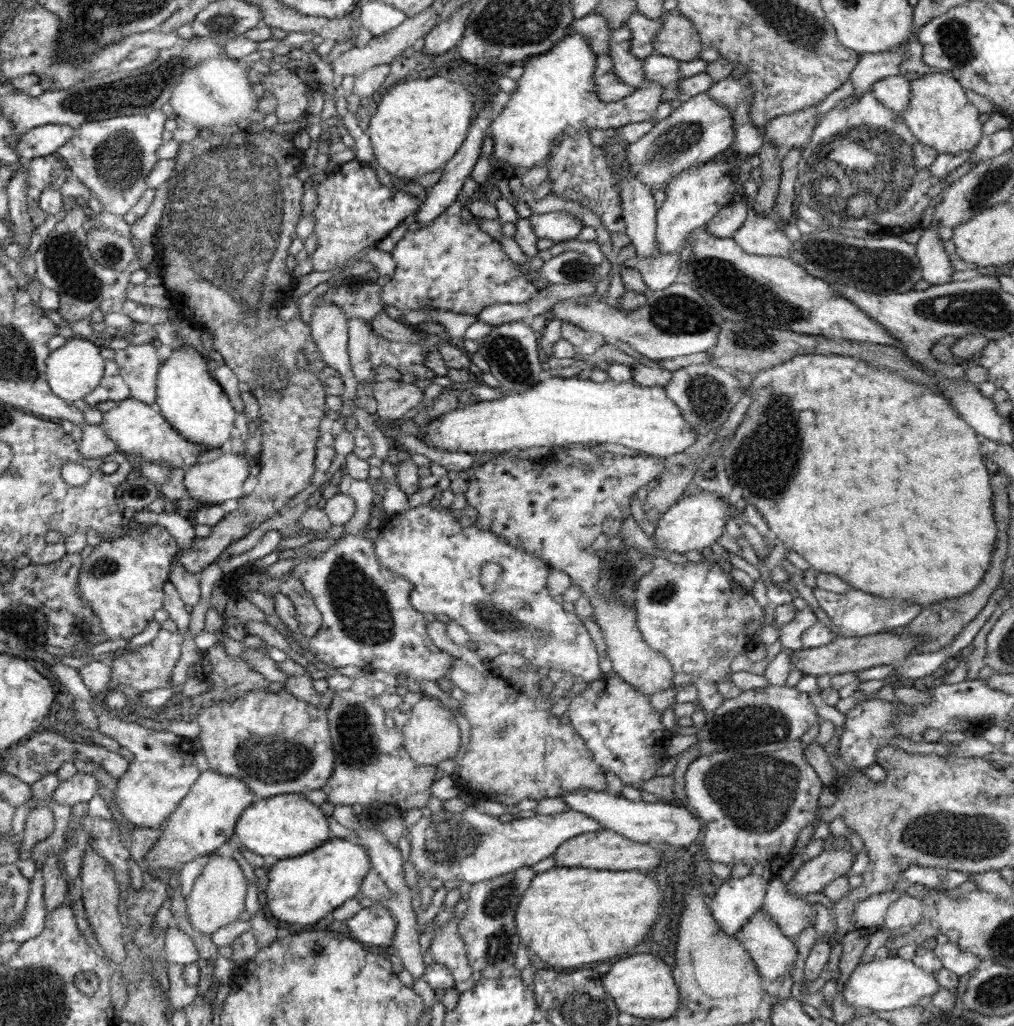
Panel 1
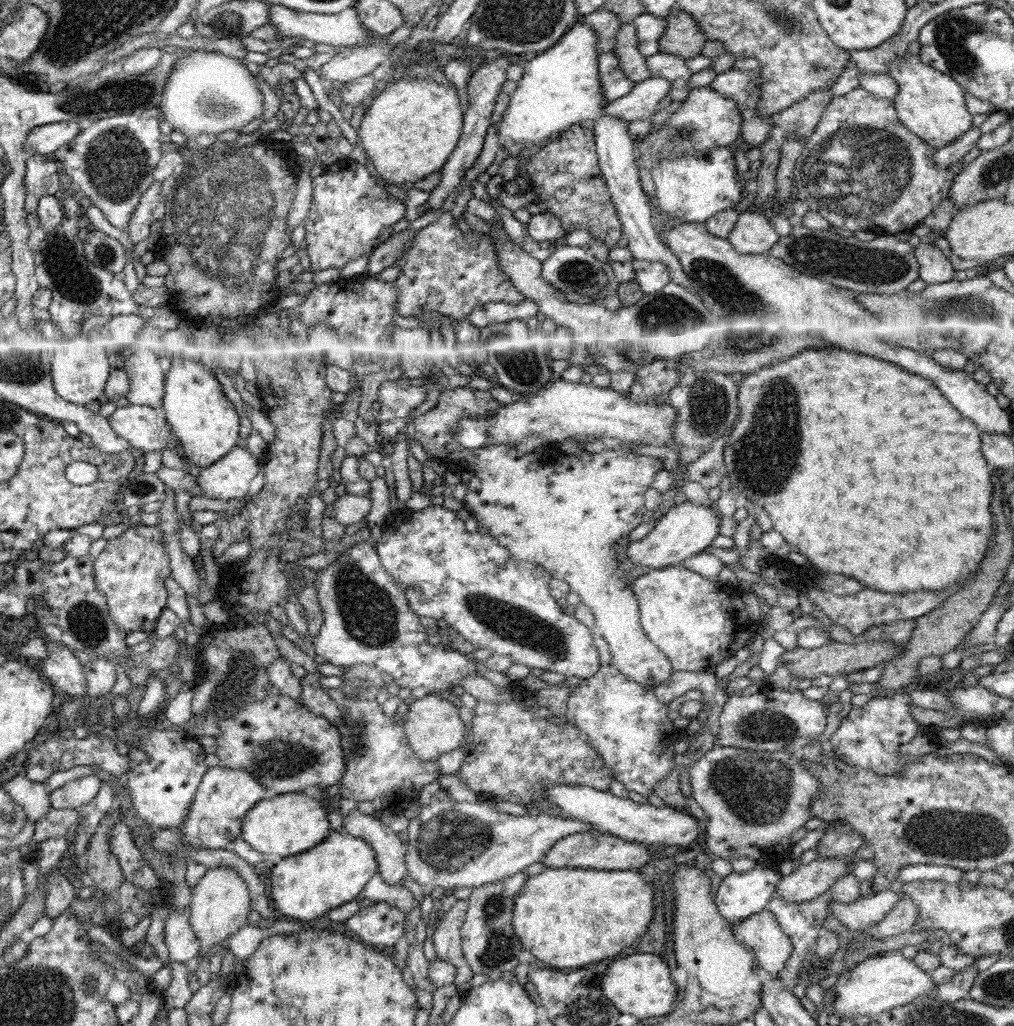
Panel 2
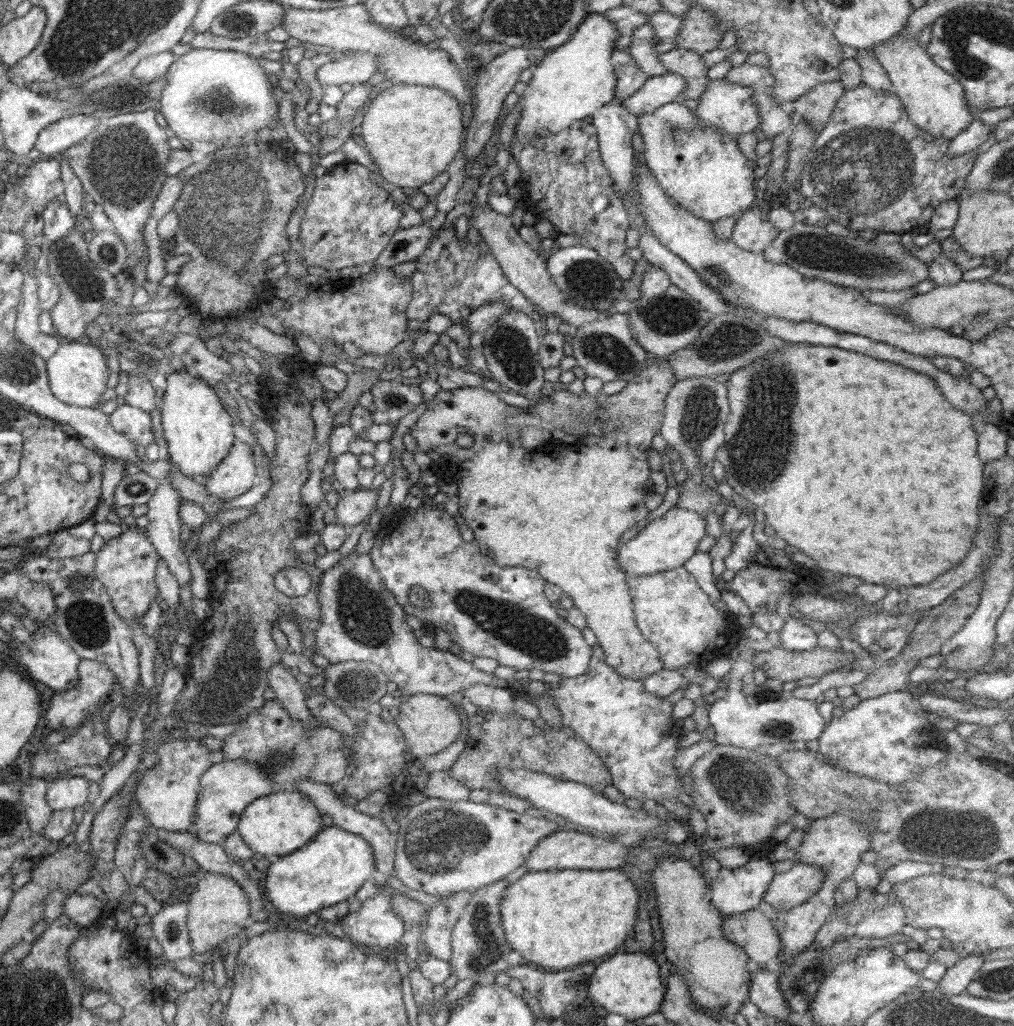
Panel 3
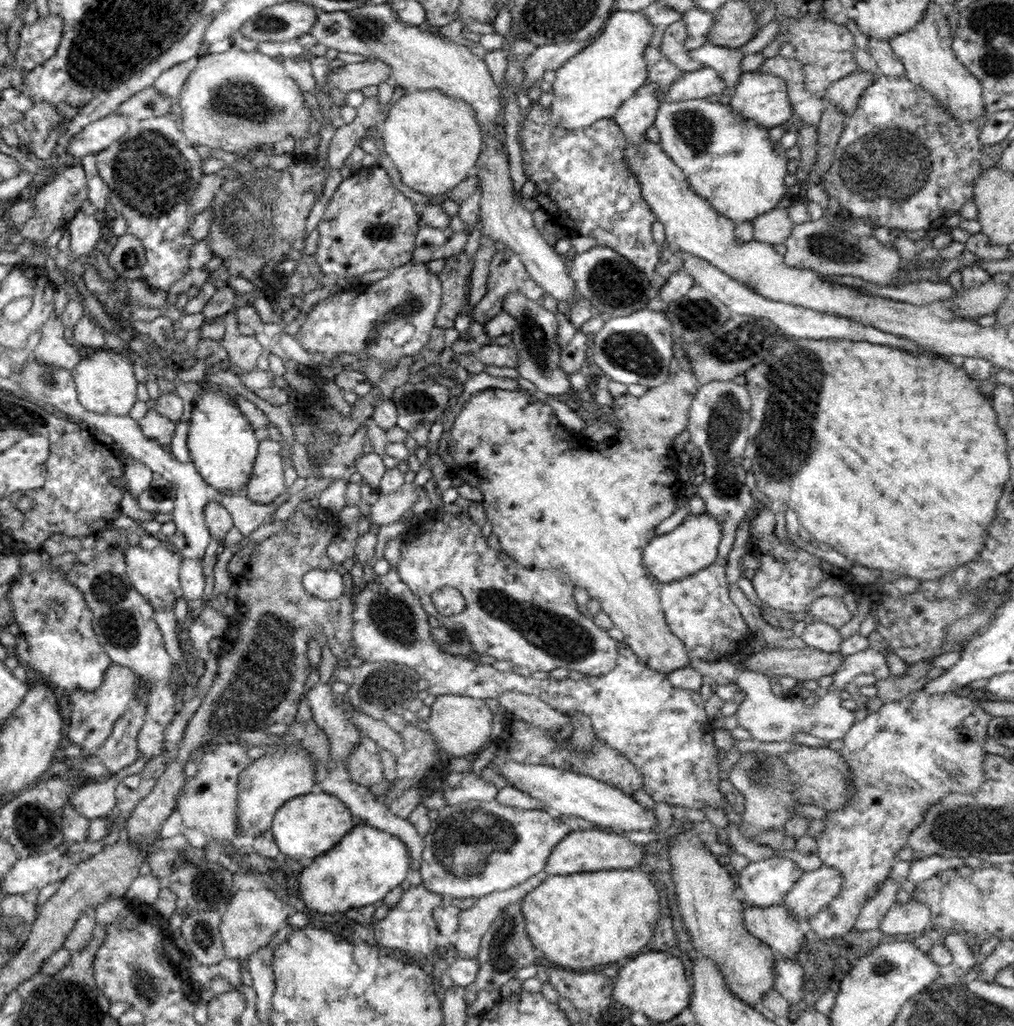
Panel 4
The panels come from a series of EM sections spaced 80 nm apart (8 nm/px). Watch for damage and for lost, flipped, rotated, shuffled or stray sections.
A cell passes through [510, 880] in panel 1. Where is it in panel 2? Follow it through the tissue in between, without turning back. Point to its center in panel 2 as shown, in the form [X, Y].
[488, 938]

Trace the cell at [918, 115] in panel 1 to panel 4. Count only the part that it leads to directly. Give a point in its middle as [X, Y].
[927, 53]

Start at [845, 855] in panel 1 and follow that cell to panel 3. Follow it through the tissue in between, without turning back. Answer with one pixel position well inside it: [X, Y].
[791, 889]

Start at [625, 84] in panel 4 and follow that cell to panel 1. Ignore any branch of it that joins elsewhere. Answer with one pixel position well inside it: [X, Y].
[557, 96]

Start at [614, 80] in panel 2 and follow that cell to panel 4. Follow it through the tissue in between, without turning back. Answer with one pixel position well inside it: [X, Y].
[661, 71]

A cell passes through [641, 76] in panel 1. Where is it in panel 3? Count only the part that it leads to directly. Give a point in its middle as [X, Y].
[644, 41]

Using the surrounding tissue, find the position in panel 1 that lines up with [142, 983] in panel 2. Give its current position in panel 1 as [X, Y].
[137, 983]

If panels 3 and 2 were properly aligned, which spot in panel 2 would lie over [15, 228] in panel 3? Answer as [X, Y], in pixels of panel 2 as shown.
[10, 228]

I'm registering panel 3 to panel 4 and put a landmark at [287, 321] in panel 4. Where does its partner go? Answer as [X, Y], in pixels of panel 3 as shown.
[262, 317]

